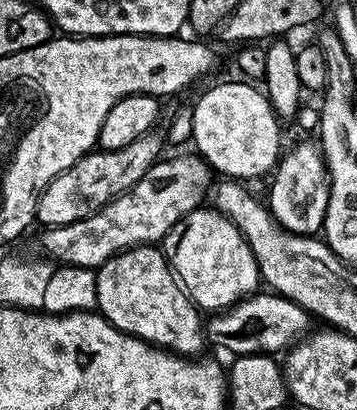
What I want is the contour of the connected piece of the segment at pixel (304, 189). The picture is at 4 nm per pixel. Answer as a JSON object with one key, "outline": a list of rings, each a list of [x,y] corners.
{"outline":[[[316,140],[301,141],[286,152],[277,162],[269,185],[267,204],[278,225],[288,233],[317,235],[324,230],[329,198],[329,173],[325,170],[325,158]]]}

